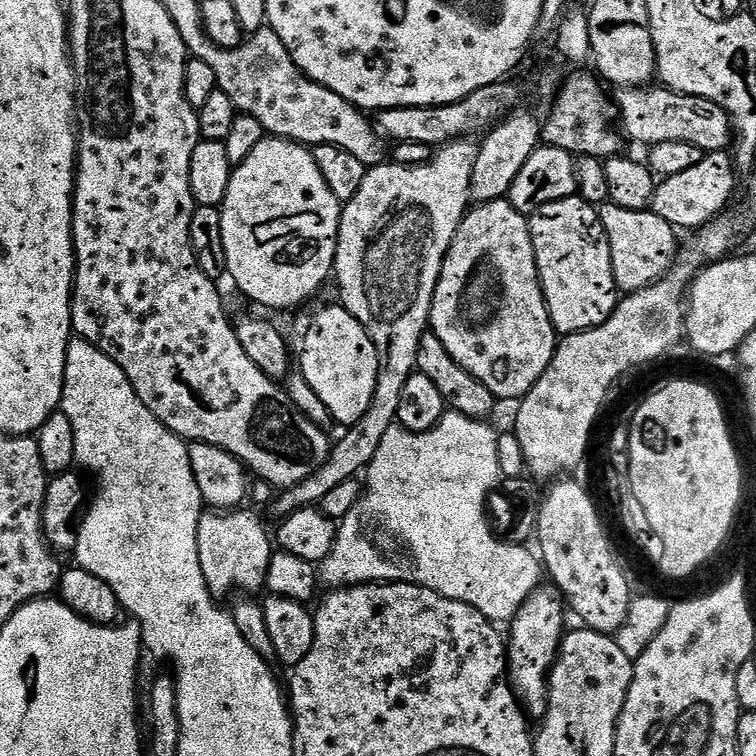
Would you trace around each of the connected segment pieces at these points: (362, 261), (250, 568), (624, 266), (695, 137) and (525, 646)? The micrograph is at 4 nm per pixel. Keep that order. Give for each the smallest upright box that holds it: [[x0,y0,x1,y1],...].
[[276,138,477,517],[198,510,274,597],[599,203,677,294],[615,86,733,154],[506,586,566,718]]

